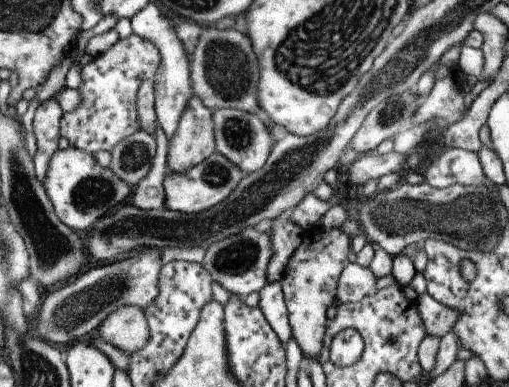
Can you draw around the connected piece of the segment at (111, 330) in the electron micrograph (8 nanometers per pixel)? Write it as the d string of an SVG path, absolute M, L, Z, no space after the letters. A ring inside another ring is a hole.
M126 305L112 313L104 327L100 327L100 339L116 345L128 355L140 353L152 341L148 315L138 305Z

